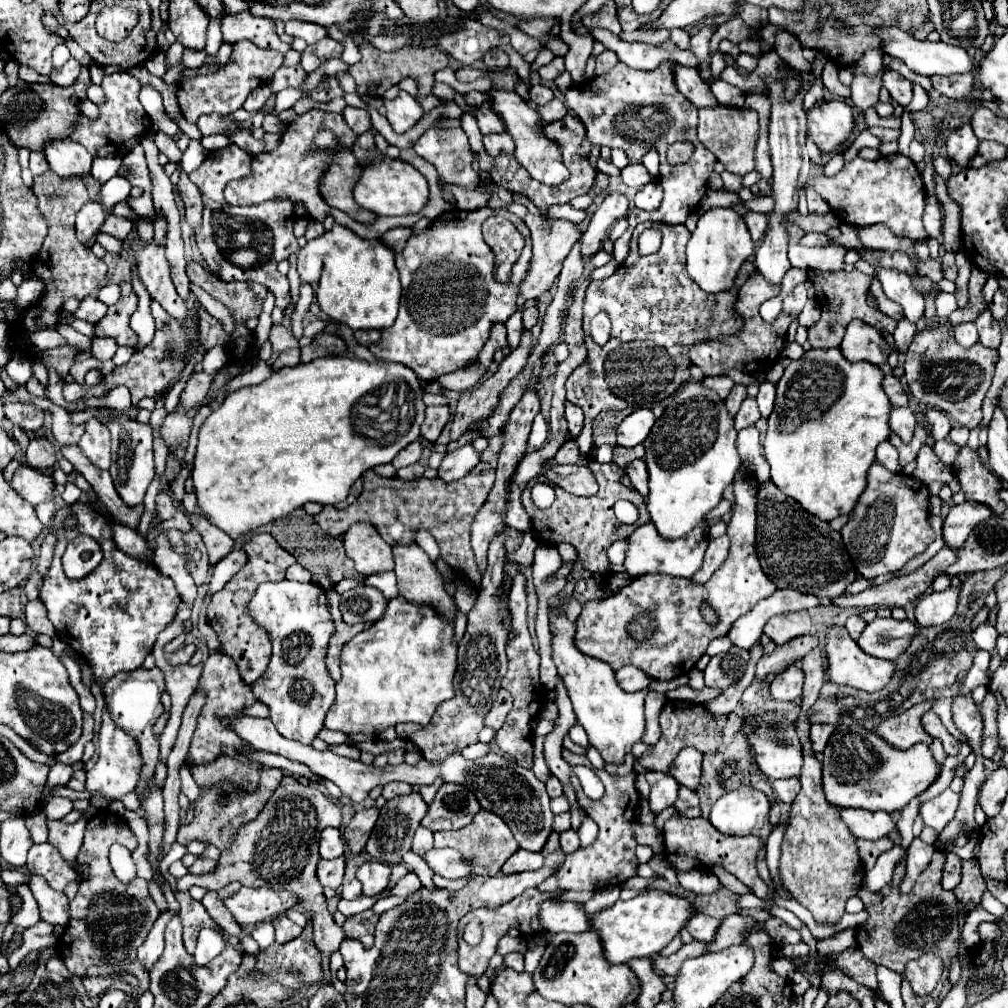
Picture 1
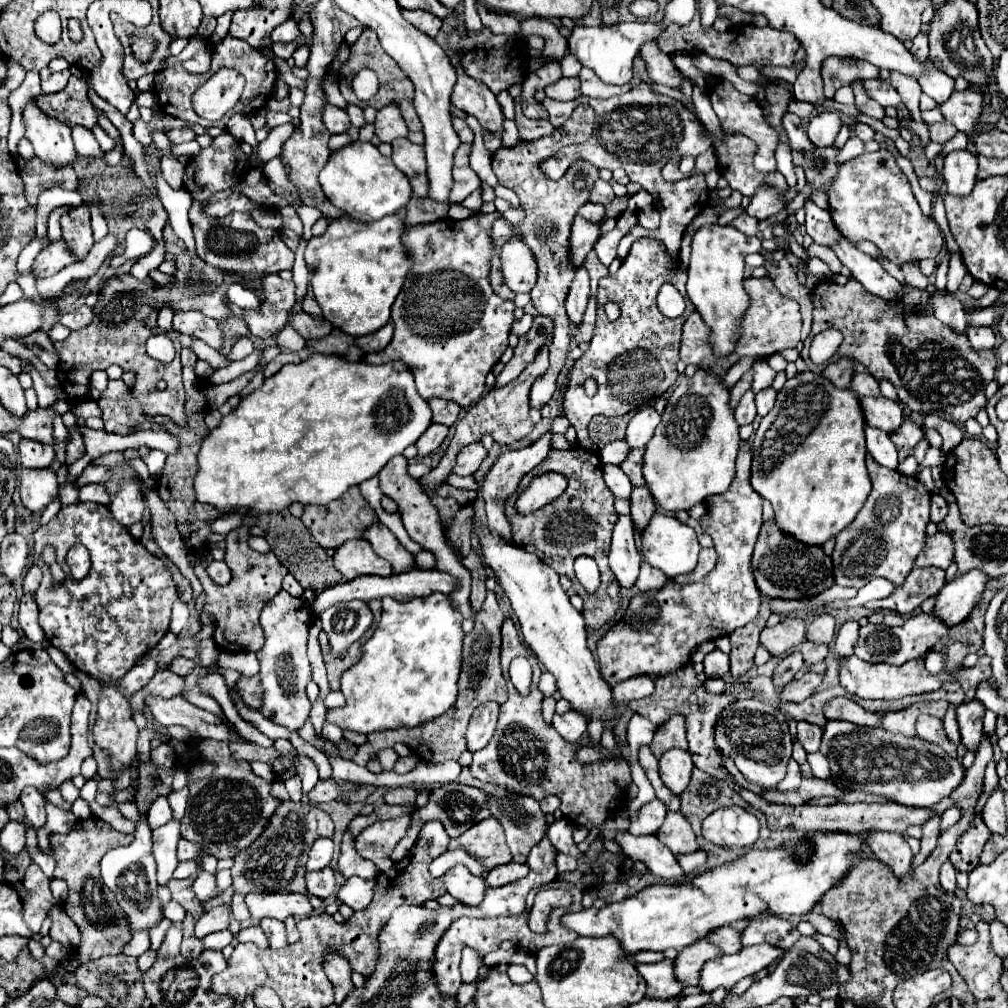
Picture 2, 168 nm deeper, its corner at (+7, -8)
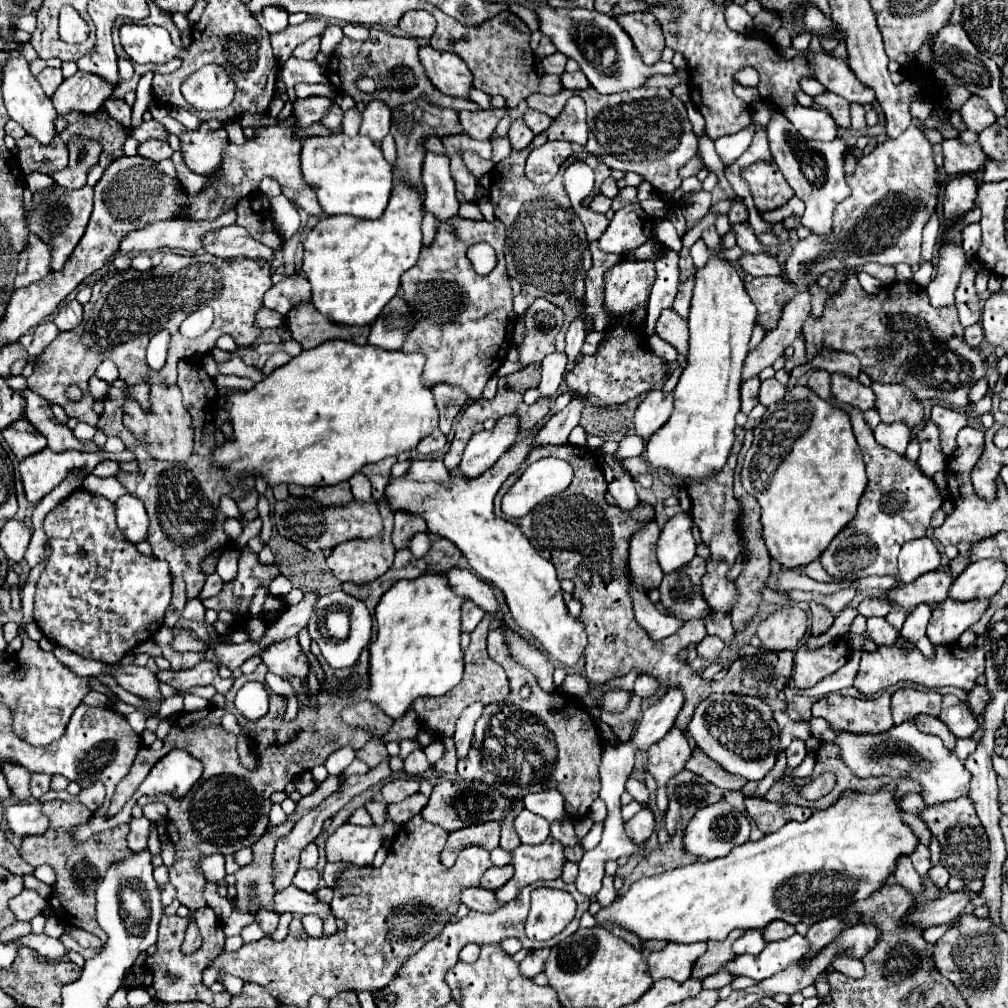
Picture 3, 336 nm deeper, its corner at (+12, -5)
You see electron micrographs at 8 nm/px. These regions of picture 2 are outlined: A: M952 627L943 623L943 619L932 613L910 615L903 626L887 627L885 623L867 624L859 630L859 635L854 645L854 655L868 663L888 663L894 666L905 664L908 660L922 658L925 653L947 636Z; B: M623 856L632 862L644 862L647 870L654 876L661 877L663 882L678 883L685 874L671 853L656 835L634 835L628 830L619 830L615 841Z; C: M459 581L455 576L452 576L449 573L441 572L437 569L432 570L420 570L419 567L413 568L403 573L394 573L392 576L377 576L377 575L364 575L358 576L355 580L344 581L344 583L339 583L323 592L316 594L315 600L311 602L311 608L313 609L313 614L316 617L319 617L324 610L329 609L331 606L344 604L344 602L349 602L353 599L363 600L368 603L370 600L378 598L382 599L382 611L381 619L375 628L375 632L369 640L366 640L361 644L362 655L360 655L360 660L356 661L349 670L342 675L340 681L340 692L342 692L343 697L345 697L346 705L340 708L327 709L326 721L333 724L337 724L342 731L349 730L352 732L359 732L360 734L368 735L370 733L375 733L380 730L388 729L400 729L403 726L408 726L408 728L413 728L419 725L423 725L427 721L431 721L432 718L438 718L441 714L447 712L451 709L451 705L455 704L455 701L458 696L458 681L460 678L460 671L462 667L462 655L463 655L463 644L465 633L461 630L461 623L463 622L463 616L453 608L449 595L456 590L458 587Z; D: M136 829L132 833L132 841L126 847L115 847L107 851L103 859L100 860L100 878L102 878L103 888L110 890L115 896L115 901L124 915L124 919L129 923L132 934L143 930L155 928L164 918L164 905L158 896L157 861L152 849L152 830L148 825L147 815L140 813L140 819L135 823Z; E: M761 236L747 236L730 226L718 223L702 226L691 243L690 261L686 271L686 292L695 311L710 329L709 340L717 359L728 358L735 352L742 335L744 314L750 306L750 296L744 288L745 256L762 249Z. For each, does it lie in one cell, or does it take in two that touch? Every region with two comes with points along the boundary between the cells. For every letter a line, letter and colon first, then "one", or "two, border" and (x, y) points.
A: one
B: one
C: two, border (448, 595), (434, 591), (428, 595), (405, 600), (397, 600), (390, 596), (381, 598)
D: one
E: one

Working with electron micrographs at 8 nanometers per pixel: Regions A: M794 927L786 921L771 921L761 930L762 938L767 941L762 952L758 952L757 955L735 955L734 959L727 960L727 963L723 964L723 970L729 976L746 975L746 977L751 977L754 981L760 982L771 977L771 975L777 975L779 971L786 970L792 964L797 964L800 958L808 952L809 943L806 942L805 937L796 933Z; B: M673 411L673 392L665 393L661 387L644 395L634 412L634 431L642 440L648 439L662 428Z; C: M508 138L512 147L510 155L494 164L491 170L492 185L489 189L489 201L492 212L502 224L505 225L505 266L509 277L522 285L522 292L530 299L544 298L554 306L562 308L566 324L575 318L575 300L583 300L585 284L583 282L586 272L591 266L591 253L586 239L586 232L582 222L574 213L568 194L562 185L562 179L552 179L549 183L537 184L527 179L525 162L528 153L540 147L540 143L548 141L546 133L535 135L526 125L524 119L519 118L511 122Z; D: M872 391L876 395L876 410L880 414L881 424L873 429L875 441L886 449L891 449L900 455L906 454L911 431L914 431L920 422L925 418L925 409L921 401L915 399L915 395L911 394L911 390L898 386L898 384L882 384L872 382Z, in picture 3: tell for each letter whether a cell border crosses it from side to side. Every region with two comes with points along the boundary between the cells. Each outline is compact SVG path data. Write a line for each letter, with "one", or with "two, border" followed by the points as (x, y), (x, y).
A: two, border (796, 933), (786, 938), (767, 942)
B: one
C: two, border (535, 135), (523, 149), (512, 150)
D: two, border (881, 424), (902, 423), (910, 431)

